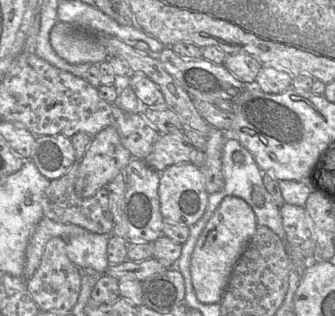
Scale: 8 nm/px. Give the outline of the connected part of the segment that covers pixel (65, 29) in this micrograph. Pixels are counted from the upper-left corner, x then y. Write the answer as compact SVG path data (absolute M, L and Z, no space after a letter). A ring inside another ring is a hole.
M57 22L49 41L56 54L69 64L96 64L109 58L96 33L68 23Z

